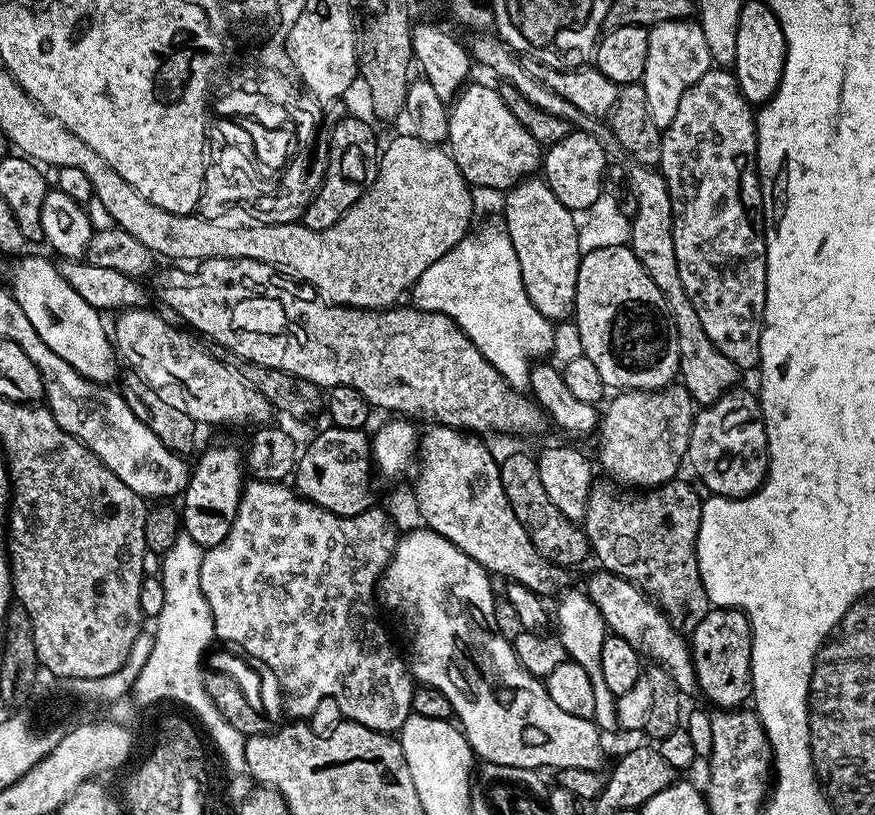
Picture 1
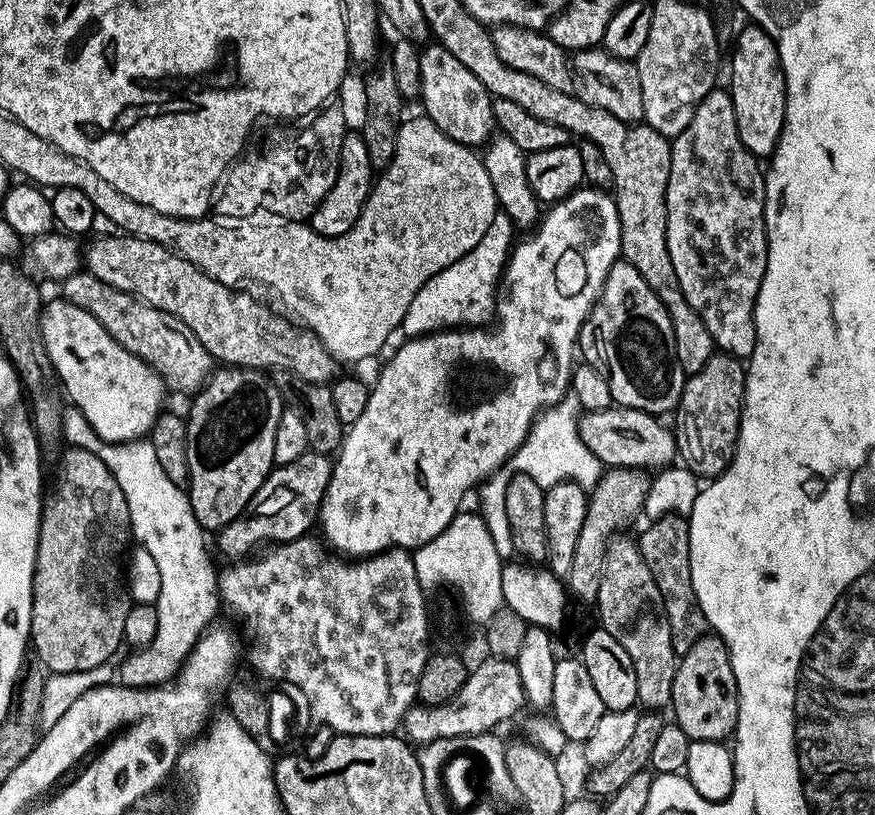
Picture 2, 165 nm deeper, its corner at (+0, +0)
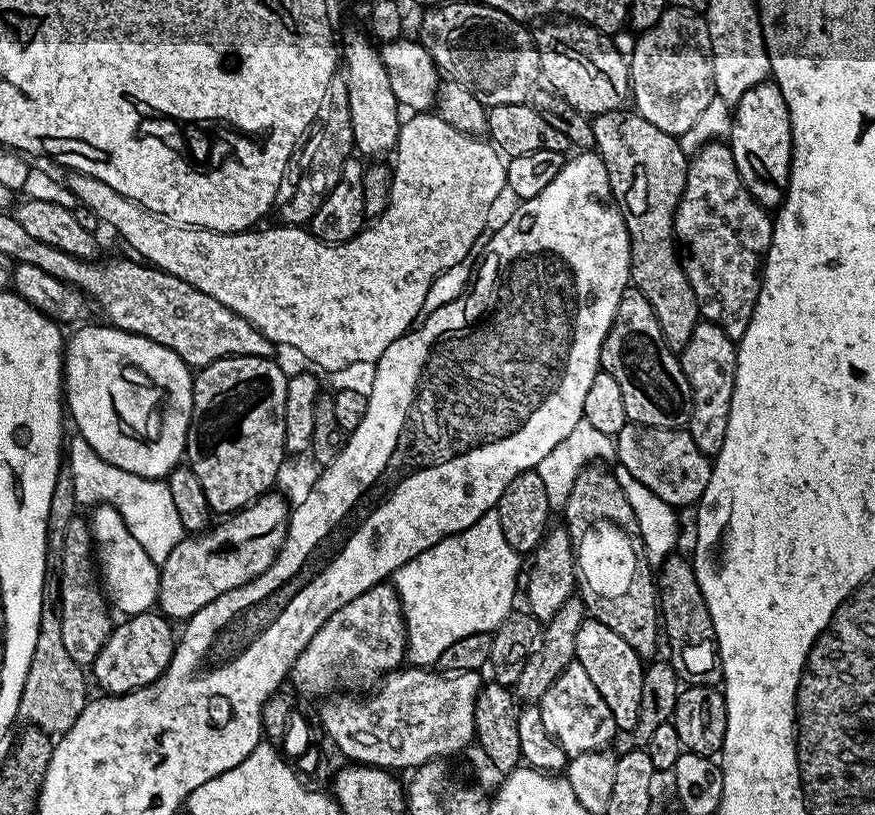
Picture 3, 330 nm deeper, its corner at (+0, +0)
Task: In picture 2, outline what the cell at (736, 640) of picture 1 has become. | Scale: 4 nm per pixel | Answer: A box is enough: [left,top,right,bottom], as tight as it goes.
[670,634,738,741]

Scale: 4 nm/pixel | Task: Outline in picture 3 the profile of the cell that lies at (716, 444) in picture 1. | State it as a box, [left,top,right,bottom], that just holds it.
[678,322,737,458]

